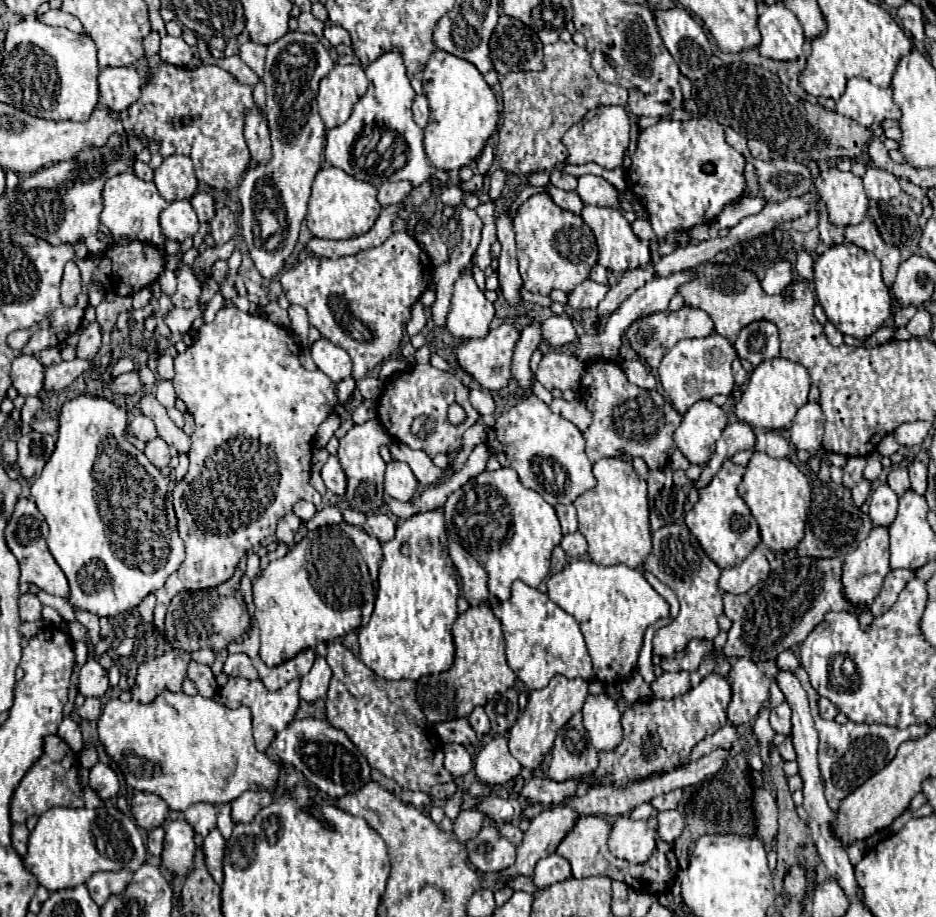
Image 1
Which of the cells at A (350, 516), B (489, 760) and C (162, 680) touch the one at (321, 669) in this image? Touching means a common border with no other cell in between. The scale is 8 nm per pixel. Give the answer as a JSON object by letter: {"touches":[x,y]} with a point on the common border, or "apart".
{"A":"apart","B":"apart","C":"apart"}

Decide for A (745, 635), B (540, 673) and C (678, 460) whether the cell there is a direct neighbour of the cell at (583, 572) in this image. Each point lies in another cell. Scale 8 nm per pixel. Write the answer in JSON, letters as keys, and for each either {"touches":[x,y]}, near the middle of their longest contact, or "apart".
{"A":"apart","B":{"touches":[579,629]},"C":"apart"}

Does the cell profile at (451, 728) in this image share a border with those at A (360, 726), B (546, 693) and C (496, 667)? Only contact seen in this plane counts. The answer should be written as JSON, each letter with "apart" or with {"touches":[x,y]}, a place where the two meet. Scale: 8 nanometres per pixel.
{"A":{"touches":[438,735]},"B":"apart","C":{"touches":[450,719]}}

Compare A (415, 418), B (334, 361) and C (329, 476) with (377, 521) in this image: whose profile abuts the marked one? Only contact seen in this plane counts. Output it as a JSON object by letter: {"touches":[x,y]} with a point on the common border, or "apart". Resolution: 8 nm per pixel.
{"A":"apart","B":"apart","C":"apart"}

